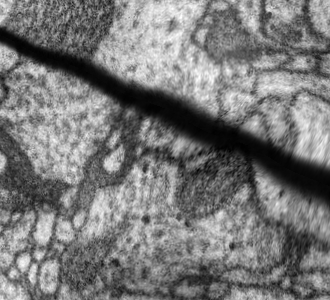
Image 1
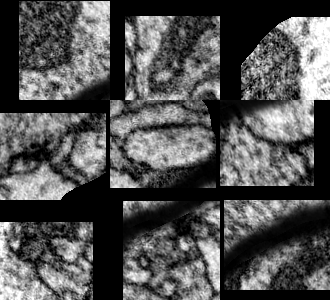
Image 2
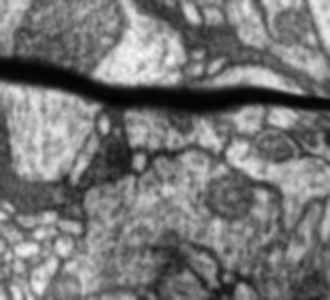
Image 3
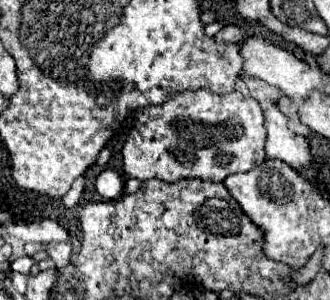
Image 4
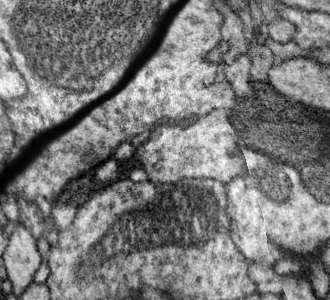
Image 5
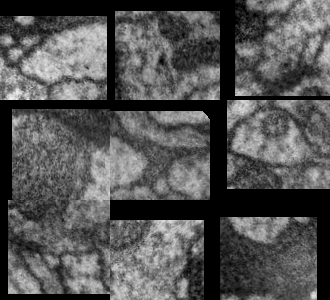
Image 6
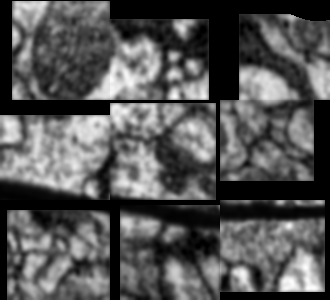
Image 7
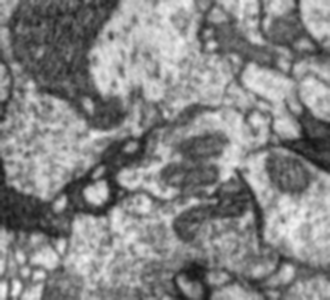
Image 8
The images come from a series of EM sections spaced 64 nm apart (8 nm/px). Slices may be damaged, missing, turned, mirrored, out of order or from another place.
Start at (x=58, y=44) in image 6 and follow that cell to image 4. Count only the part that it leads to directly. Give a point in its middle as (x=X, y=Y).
(x=277, y=67)

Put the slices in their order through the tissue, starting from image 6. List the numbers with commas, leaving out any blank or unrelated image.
6, 7, 3, 4, 8, 1, 2, 5

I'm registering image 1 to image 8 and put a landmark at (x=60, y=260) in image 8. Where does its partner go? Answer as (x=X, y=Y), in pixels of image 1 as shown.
(x=77, y=240)

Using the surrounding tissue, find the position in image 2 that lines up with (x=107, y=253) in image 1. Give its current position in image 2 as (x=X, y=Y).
(x=181, y=59)

